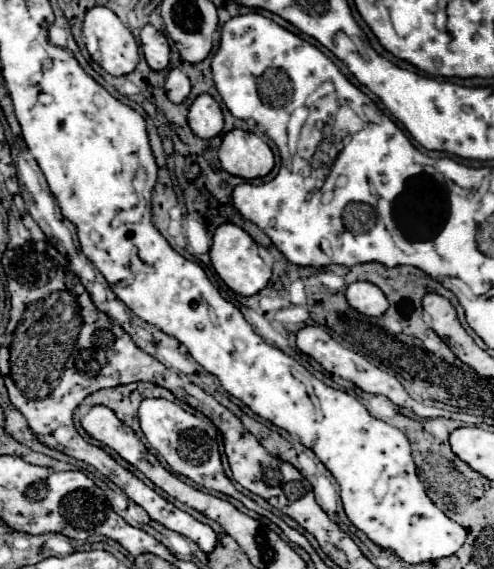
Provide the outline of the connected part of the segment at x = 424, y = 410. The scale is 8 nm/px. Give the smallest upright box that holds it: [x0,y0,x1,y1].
[296,325,444,417]

